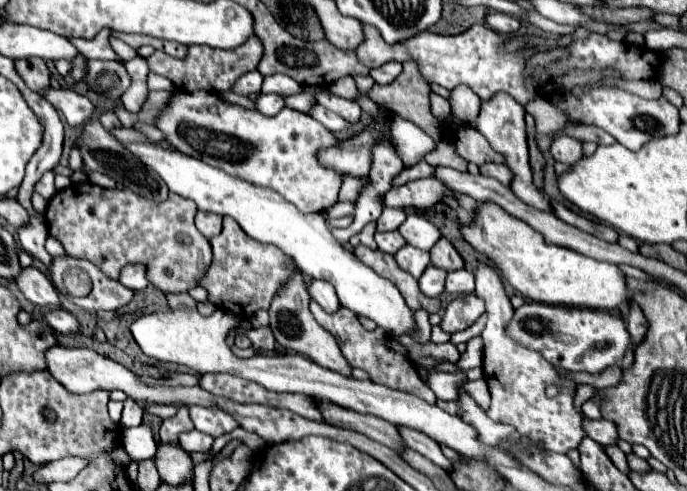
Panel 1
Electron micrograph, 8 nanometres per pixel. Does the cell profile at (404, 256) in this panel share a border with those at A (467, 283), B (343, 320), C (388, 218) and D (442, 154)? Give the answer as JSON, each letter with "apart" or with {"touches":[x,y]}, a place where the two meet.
{"A":"apart","B":"apart","C":"apart","D":"apart"}

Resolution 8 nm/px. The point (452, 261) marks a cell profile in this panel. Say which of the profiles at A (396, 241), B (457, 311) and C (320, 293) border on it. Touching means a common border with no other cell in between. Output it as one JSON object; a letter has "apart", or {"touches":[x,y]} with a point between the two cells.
{"A":"apart","B":"apart","C":"apart"}

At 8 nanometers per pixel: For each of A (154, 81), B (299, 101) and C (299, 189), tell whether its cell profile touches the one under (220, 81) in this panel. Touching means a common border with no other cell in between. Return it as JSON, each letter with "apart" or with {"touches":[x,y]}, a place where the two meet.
{"A":{"touches":[163,76]},"B":"apart","C":{"touches":[200,89]}}

